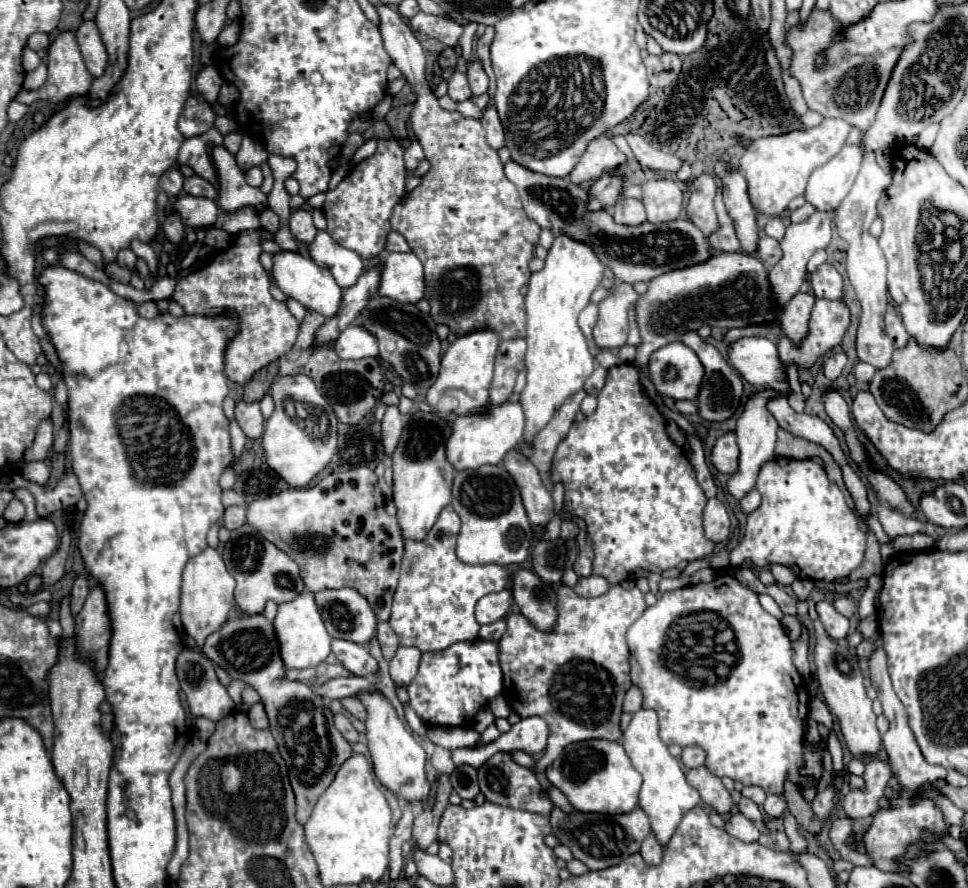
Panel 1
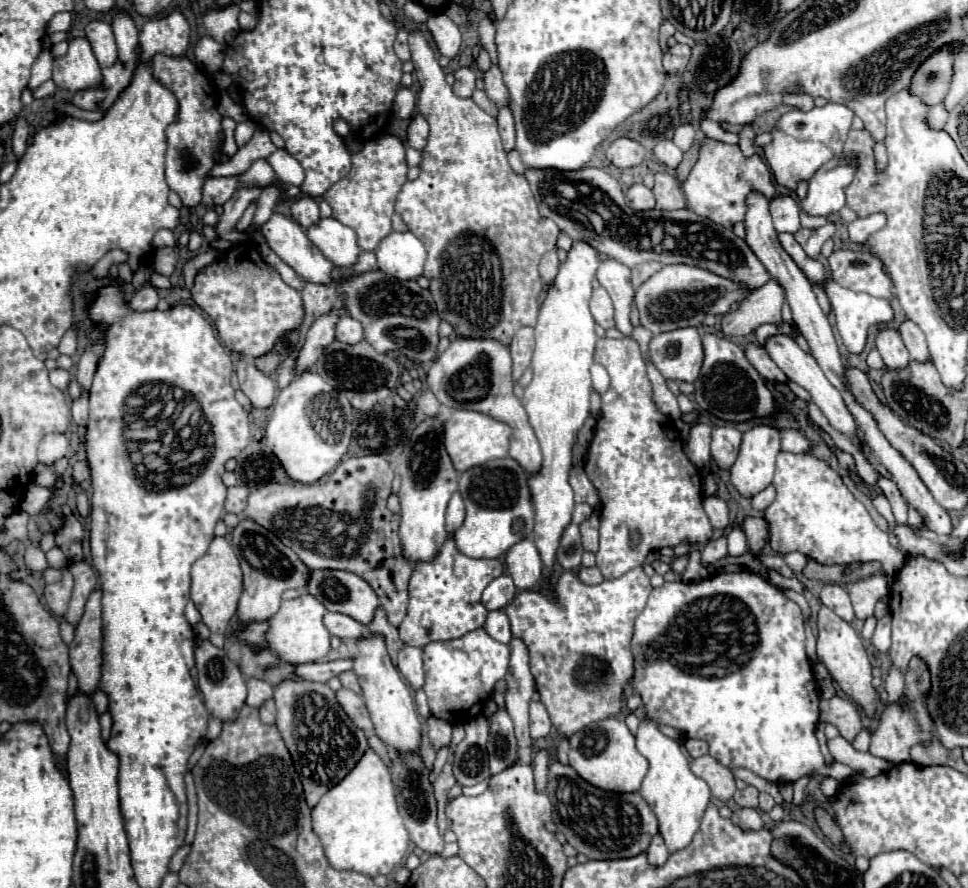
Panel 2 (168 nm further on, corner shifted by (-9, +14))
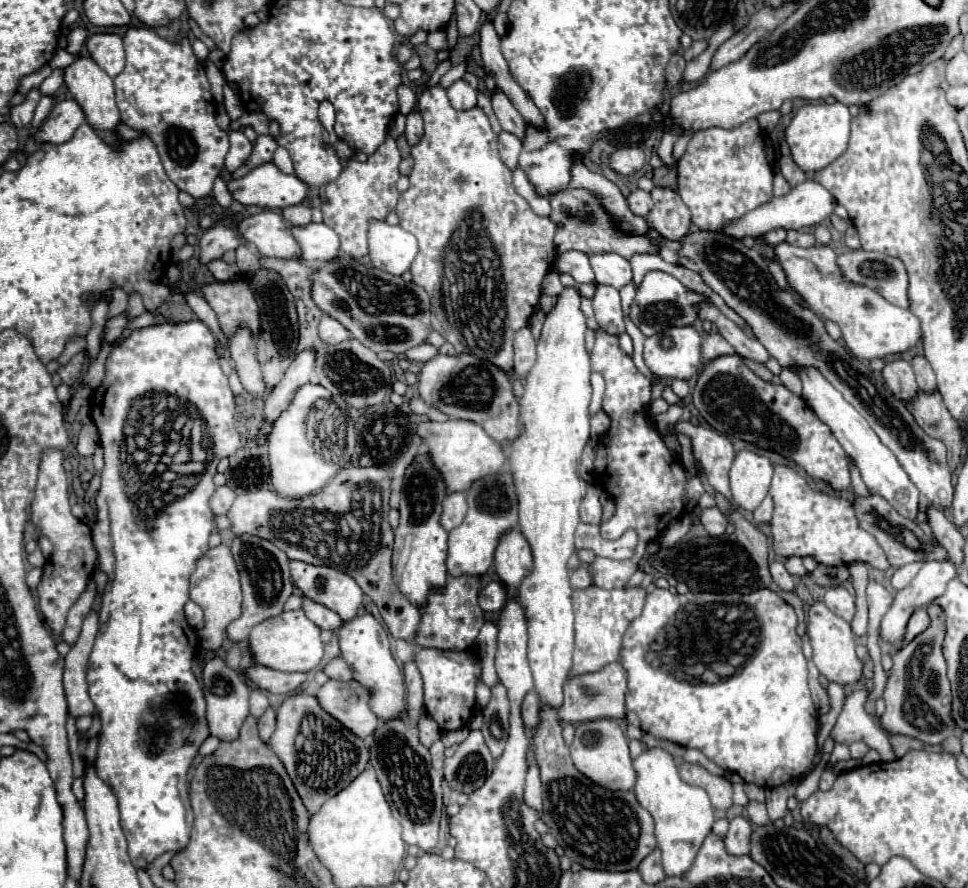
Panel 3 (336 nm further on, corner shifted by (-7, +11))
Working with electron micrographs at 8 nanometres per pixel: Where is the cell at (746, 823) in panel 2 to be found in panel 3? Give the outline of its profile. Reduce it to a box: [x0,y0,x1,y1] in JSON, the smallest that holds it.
[725,816,753,856]

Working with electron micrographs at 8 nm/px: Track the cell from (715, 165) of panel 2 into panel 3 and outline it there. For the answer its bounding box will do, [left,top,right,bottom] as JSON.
[677,120,773,228]

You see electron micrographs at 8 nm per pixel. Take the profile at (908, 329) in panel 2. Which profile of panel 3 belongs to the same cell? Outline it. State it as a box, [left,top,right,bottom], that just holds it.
[911,356,935,392]

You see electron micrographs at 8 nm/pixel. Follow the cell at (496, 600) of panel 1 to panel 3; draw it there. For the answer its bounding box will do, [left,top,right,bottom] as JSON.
[479,582,507,612]

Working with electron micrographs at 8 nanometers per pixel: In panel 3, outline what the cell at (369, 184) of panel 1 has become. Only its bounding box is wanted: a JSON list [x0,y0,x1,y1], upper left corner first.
[319,136,401,258]

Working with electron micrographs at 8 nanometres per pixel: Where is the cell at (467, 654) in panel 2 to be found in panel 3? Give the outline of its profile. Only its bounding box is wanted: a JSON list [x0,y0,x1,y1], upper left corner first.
[415,648,481,732]

